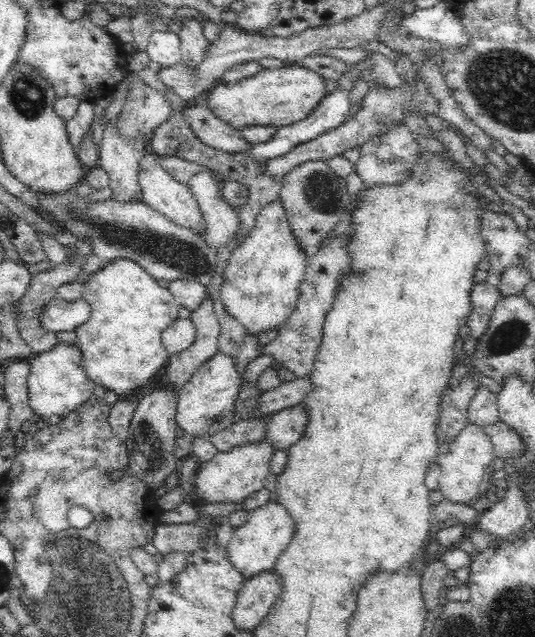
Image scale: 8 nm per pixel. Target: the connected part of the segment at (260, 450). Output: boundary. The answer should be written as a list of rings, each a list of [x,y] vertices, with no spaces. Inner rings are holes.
[[[265,439],[230,448],[227,452],[219,452],[213,460],[198,465],[193,476],[197,496],[205,504],[214,502],[241,503],[244,498],[264,487],[266,476],[270,473],[269,462],[275,454],[275,448]]]

